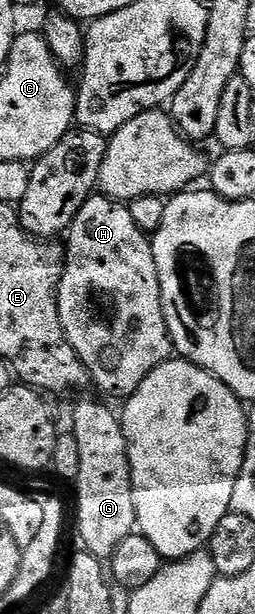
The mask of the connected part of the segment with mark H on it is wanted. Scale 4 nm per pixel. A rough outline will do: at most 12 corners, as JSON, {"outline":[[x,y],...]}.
{"outline":[[92,193],[59,315],[94,389],[172,357],[151,238]]}

